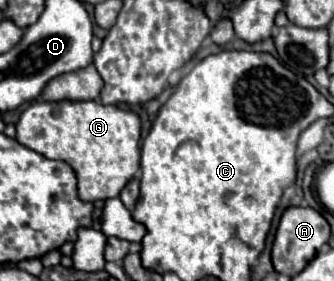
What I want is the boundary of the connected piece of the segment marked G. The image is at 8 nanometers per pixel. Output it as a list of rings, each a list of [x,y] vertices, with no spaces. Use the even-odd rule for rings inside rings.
[[[36,101],[16,123],[16,141],[46,159],[66,161],[78,179],[82,201],[118,197],[140,169],[140,119],[136,113],[96,101]]]

